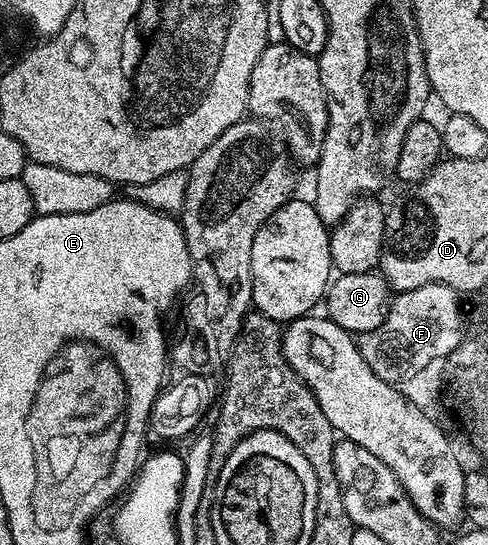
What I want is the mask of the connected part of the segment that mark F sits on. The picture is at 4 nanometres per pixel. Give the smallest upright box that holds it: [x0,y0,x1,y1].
[358,283,465,385]

